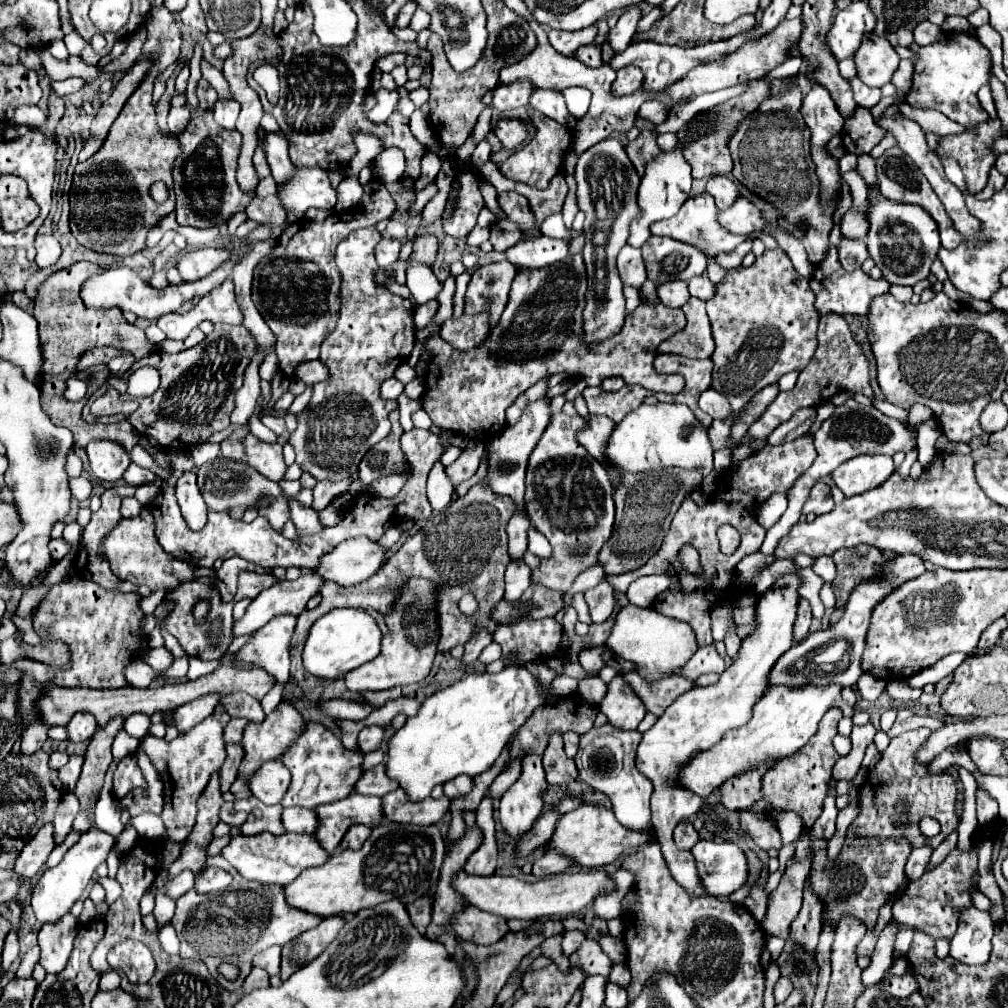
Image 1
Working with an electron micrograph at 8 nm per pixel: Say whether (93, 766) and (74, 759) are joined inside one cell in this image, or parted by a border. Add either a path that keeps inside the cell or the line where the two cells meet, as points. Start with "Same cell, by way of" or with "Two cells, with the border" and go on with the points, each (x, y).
Two cells, with the border (74, 792), (74, 787), (76, 787), (79, 776), (81, 775), (84, 756)

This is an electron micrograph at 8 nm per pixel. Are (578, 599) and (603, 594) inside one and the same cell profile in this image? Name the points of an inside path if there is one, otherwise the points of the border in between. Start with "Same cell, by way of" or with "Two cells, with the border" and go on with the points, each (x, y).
Two cells, with the border (584, 593), (585, 602), (587, 602), (587, 606), (589, 606), (589, 614), (591, 615), (593, 623)

